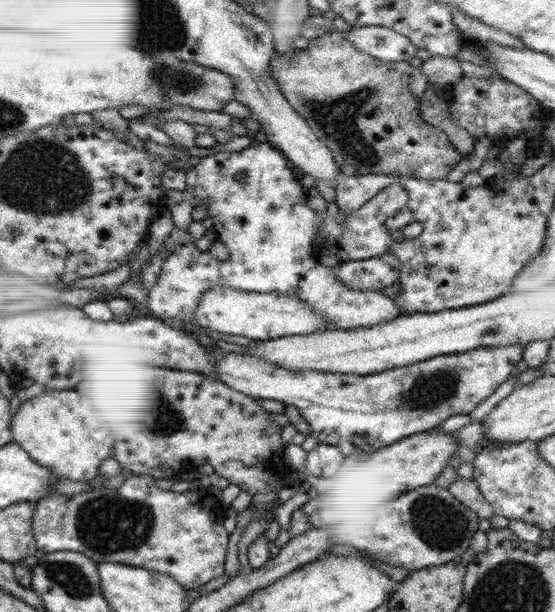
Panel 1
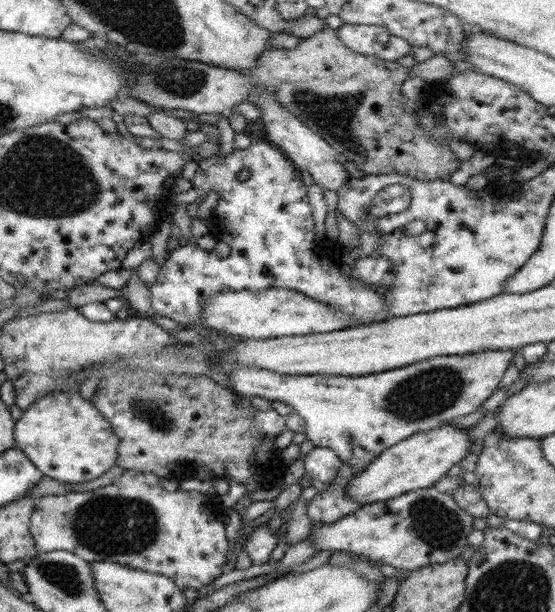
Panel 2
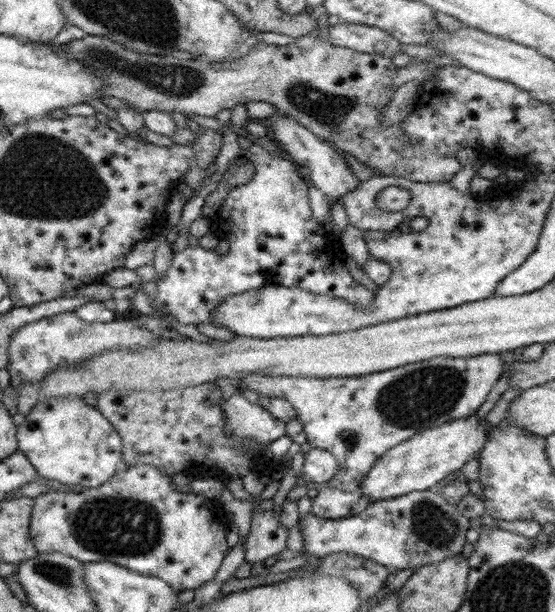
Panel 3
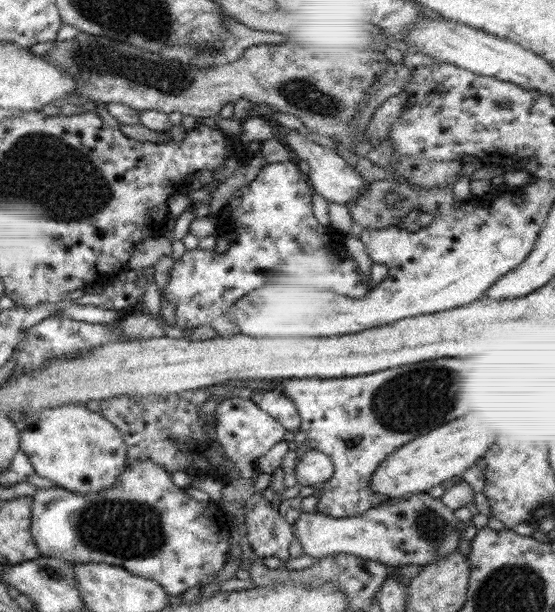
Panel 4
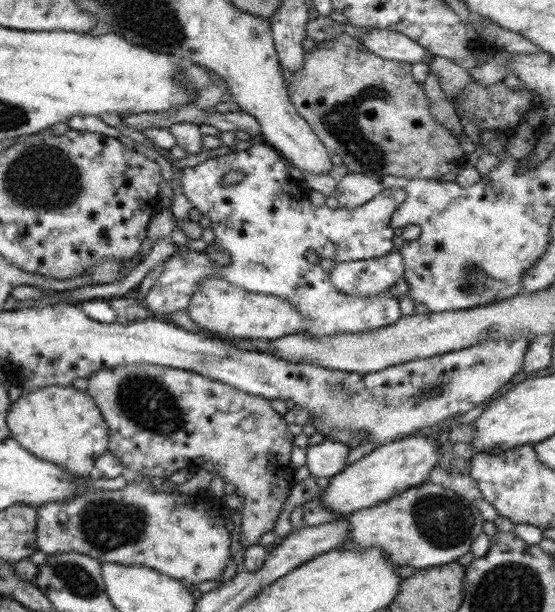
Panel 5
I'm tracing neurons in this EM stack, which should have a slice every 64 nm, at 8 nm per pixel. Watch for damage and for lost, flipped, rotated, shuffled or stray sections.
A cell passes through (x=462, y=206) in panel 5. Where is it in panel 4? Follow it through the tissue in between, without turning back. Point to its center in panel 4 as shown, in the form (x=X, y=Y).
(x=452, y=262)

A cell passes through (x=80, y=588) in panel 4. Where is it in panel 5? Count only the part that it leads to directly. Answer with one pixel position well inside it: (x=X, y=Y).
(x=152, y=603)

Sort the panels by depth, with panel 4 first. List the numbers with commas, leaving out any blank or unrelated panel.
4, 3, 2, 1, 5

